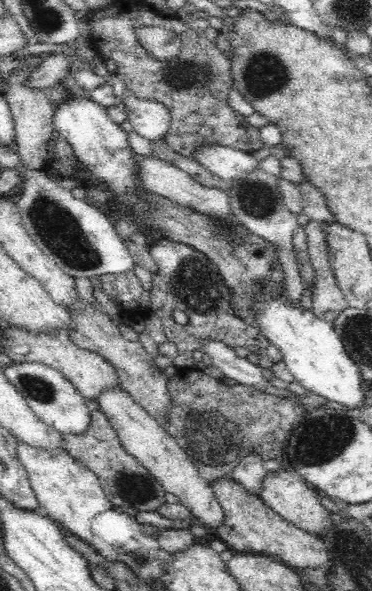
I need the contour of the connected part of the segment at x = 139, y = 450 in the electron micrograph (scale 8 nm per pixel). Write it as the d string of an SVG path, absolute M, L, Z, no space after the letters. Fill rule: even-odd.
M106 388L98 396L100 411L106 415L124 449L147 469L164 490L178 497L177 501L191 511L194 522L212 529L219 526L223 520L223 510L219 507L218 498L215 497L211 483L201 479L198 468L173 436L138 403L135 403L125 389Z

